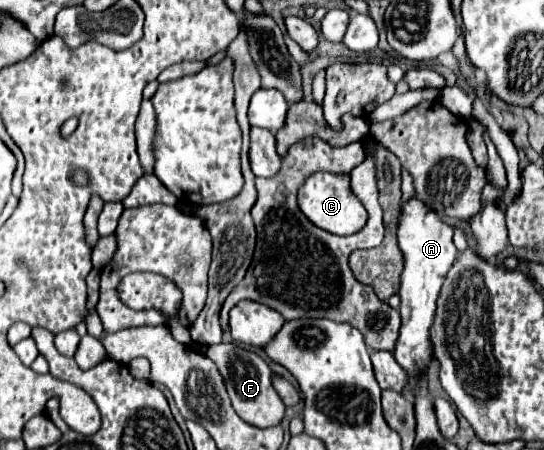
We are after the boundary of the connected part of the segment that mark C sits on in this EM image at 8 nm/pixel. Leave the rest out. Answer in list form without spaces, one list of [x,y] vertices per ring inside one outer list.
[[[313,173],[297,193],[297,203],[301,213],[319,229],[329,231],[333,235],[353,235],[367,223],[367,211],[351,193],[349,175],[333,175],[333,173]]]

